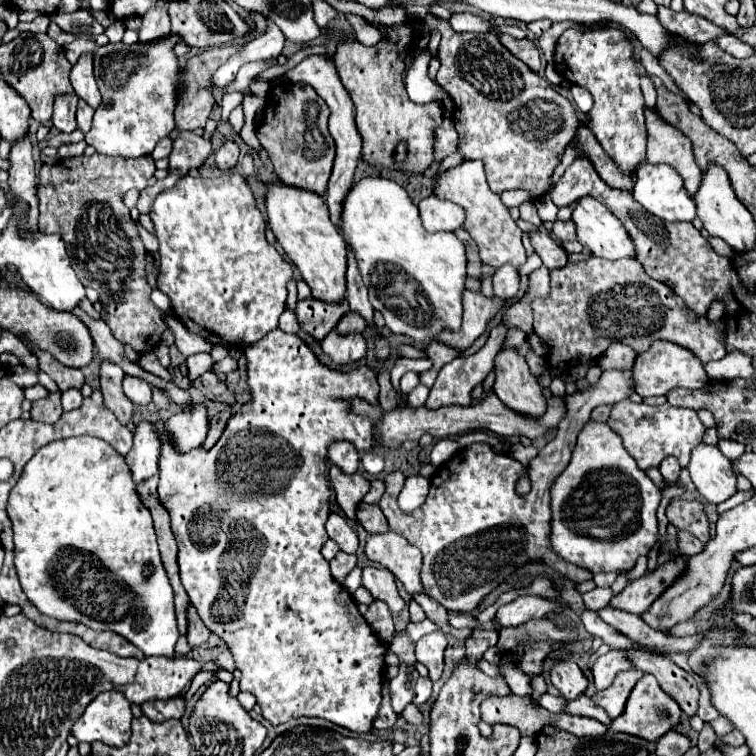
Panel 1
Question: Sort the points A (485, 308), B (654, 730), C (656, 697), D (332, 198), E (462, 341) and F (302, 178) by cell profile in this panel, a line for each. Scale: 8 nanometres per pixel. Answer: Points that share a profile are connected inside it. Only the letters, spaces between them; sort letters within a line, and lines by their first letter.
A E
B C
D
F

